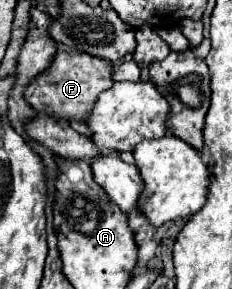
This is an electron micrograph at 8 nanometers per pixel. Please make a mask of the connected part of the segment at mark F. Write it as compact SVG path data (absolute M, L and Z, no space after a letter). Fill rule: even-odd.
M57 50L57 56L53 58L53 64L41 72L41 76L37 76L37 80L33 80L33 84L29 84L29 88L25 88L25 102L31 104L31 108L39 114L35 114L33 118L25 120L25 130L27 136L43 146L47 146L53 154L67 158L67 160L93 160L95 156L99 156L101 152L97 150L97 146L93 146L93 142L85 136L79 136L67 120L75 118L75 120L85 120L85 116L89 114L89 110L93 108L97 96L105 90L113 86L111 80L111 72L113 72L113 64L109 64L107 60L83 54L83 52L65 52L65 50Z

